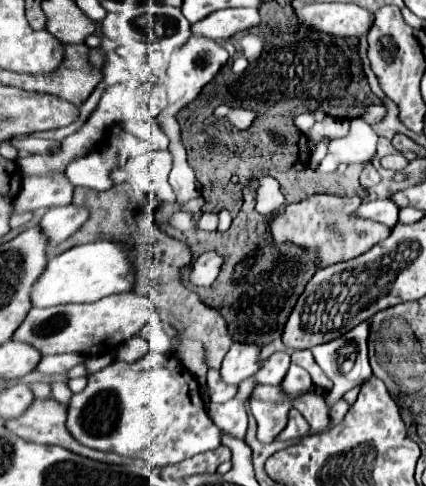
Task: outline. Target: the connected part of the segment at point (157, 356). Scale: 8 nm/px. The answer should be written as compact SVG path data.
M150 351L148 355L144 355L134 363L112 361L108 367L90 373L86 389L70 397L66 429L78 443L90 449L112 451L124 457L140 457L154 467L174 465L178 461L184 461L204 451L212 451L222 445L220 441L222 433L208 417L204 401L200 397L200 385L196 383L192 373L174 355L156 351Z

